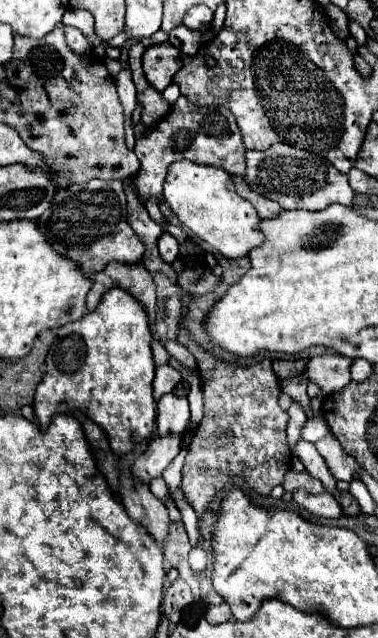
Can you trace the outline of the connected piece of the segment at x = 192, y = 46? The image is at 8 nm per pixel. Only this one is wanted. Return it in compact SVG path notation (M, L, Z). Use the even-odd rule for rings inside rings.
M177 25L171 33L169 33L169 41L173 45L177 45L185 55L197 55L201 49L201 33L187 29L185 25Z

